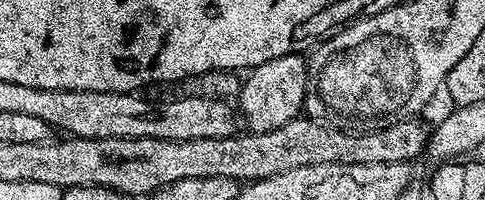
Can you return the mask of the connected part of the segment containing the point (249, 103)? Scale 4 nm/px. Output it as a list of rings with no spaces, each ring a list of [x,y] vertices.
[[[301,52],[280,55],[276,59],[268,59],[268,63],[260,63],[245,74],[242,89],[236,98],[236,109],[249,132],[276,131],[276,127],[284,127],[284,123],[303,112],[307,58],[302,56]]]

